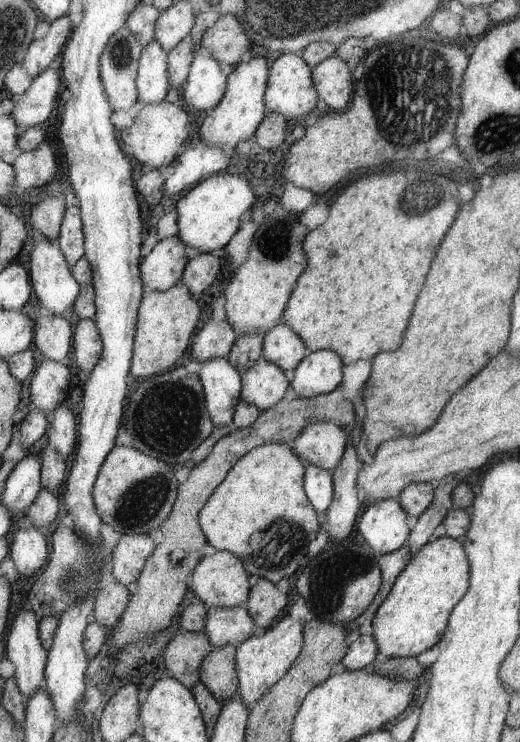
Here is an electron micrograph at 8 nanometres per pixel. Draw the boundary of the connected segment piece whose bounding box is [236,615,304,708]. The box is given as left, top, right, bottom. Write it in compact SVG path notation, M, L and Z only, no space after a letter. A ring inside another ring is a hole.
M289 615L276 622L272 628L265 629L262 635L254 634L247 638L236 651L239 690L238 696L248 708L258 703L270 688L291 670L296 659L303 650L303 622L294 622Z

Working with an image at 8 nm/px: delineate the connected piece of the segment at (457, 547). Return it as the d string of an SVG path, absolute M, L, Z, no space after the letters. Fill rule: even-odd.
M444 536L426 543L411 556L388 596L377 608L373 618L373 634L357 635L350 639L343 665L348 671L364 669L373 666L378 652L389 659L411 657L436 646L448 626L450 612L469 590L470 570L471 563L461 541Z

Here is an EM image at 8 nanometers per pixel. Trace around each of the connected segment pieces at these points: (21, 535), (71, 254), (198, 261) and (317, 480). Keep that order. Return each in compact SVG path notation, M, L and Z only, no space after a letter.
M36 527L20 529L10 544L9 556L14 561L19 576L24 578L36 574L46 562L49 562L48 554L48 540L36 530Z
M76 206L65 209L66 213L56 241L58 241L59 248L62 250L68 264L74 266L86 252L84 248L83 219L80 216L80 209Z
M199 253L196 257L188 260L182 282L188 286L188 290L191 290L193 295L201 295L218 276L222 264L223 259L214 254Z
M306 464L303 487L310 504L316 509L316 512L326 512L331 503L334 502L333 472Z

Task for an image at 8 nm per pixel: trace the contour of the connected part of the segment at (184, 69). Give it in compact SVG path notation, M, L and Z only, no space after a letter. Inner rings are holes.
M189 35L167 54L168 80L171 82L171 88L180 90L184 87L192 60L196 56L195 52L194 42Z

